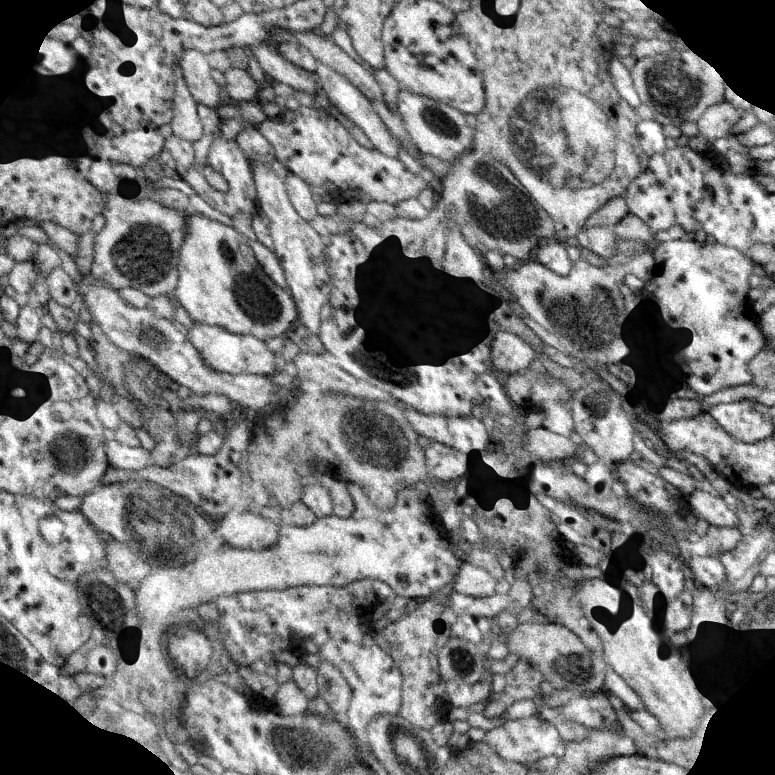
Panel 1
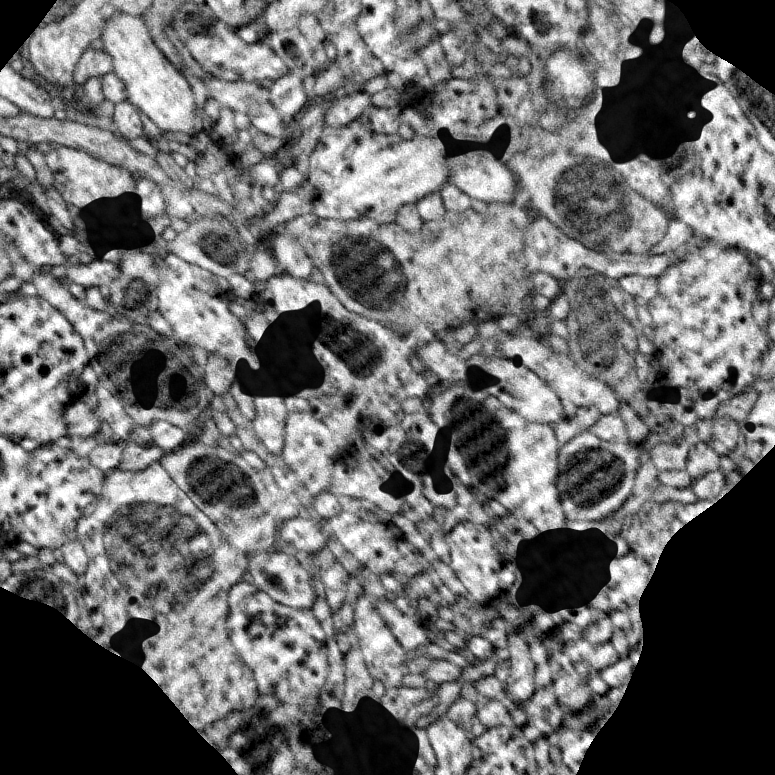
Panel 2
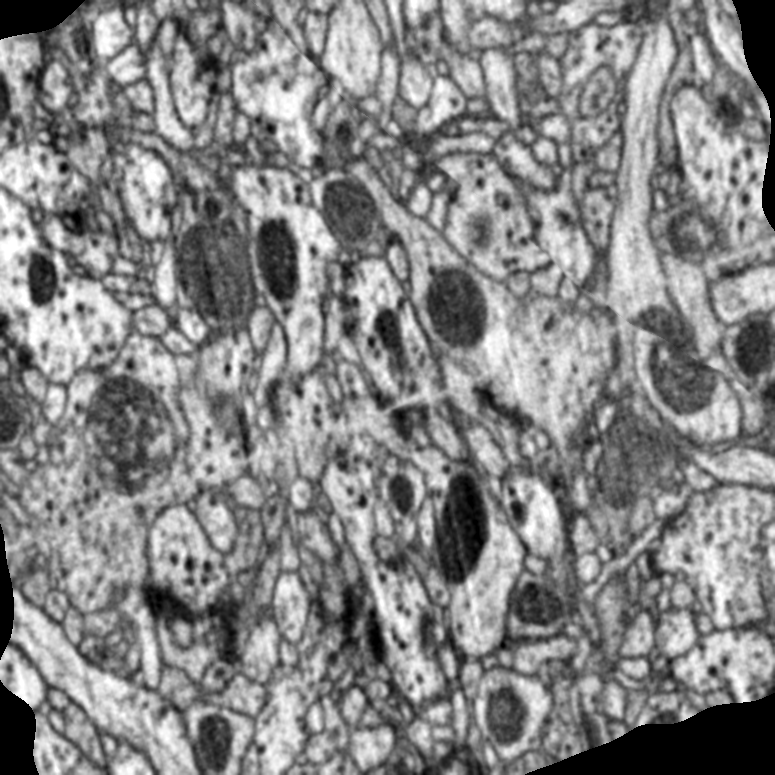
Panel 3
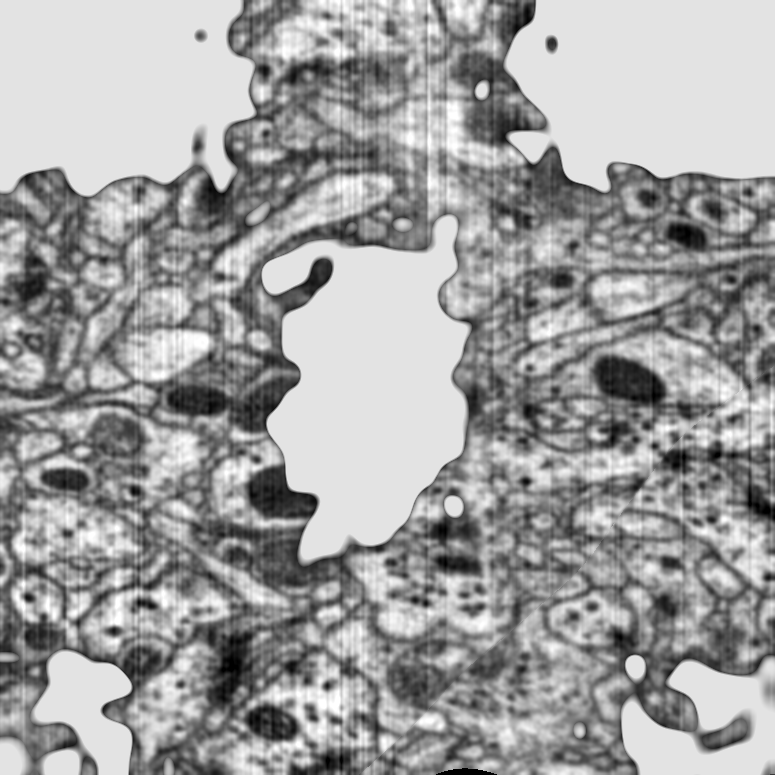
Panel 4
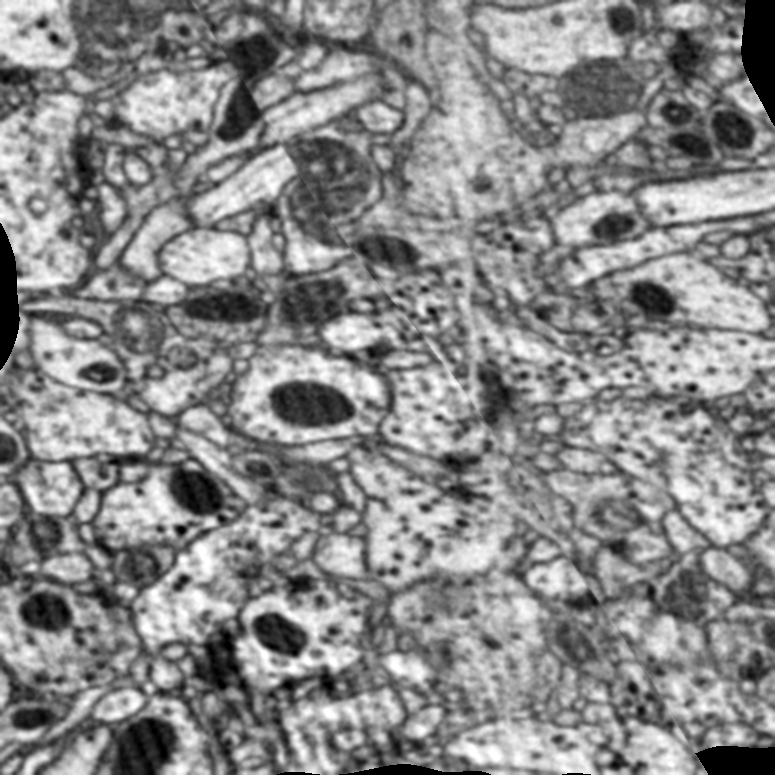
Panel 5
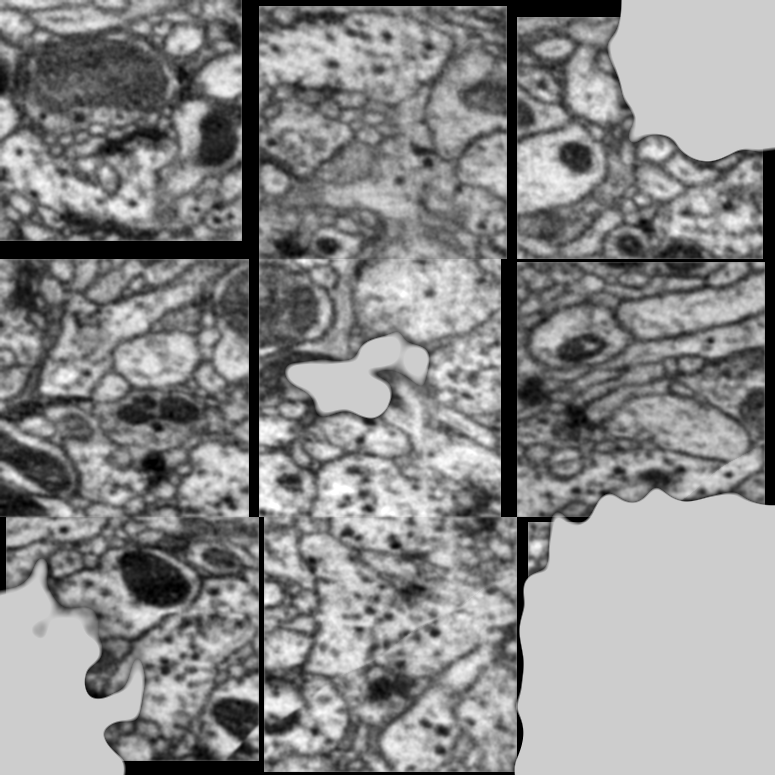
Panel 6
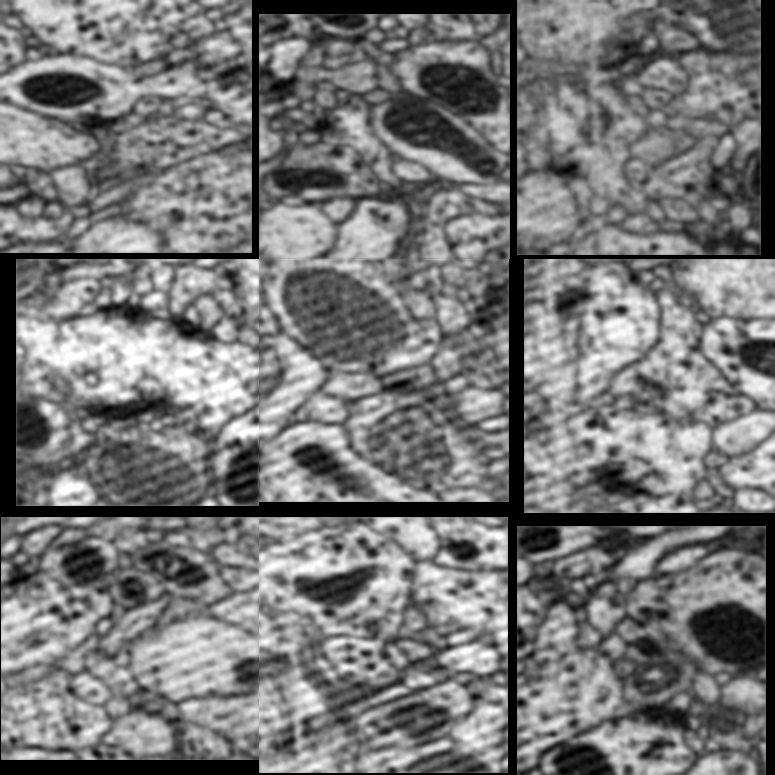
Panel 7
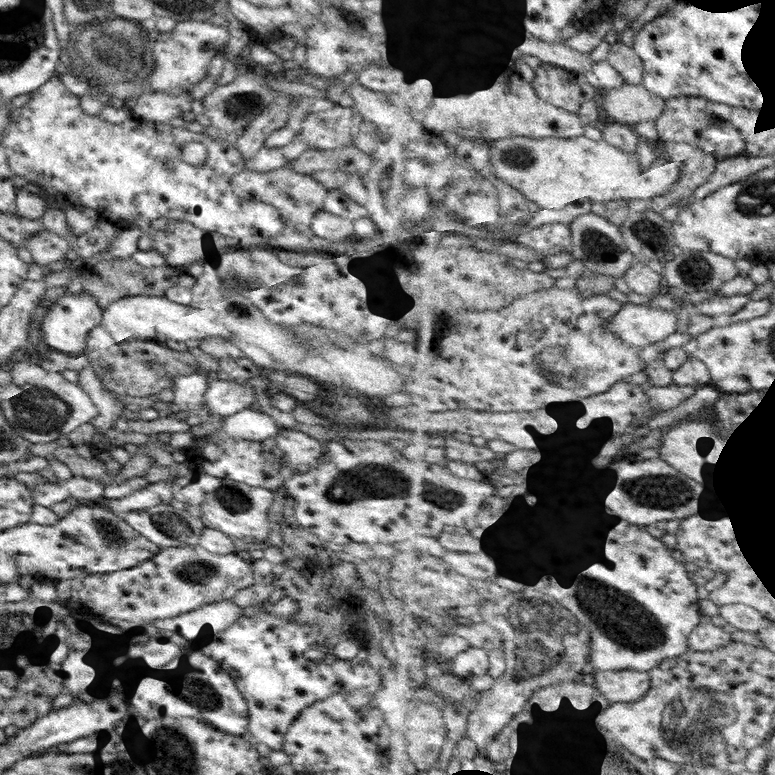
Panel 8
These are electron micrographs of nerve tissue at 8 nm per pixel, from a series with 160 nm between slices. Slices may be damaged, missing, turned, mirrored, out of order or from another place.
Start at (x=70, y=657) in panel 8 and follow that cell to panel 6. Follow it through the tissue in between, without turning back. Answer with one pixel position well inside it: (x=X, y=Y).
(x=133, y=753)

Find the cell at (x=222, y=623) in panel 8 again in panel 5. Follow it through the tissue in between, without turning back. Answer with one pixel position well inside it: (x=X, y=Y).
(x=341, y=555)

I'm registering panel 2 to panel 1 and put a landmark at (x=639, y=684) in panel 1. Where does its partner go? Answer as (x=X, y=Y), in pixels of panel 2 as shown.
(x=124, y=7)

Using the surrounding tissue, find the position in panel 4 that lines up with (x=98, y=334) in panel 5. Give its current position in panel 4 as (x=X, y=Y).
(x=76, y=438)

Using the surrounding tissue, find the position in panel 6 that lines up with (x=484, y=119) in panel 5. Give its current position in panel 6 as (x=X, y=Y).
(x=437, y=247)

